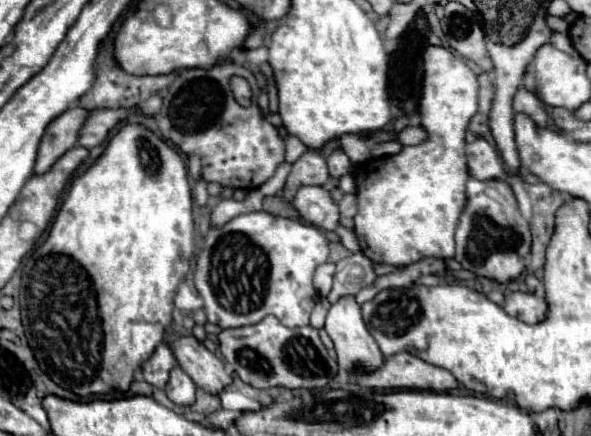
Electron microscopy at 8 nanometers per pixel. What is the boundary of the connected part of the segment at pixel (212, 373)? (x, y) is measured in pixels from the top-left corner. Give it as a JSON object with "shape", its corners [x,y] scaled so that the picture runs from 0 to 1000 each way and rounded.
{"shape":[[[303,771],[286,794],[296,803],[303,839],[323,862],[333,890],[354,904],[374,904],[384,885],[391,885],[391,853],[330,771]]]}

